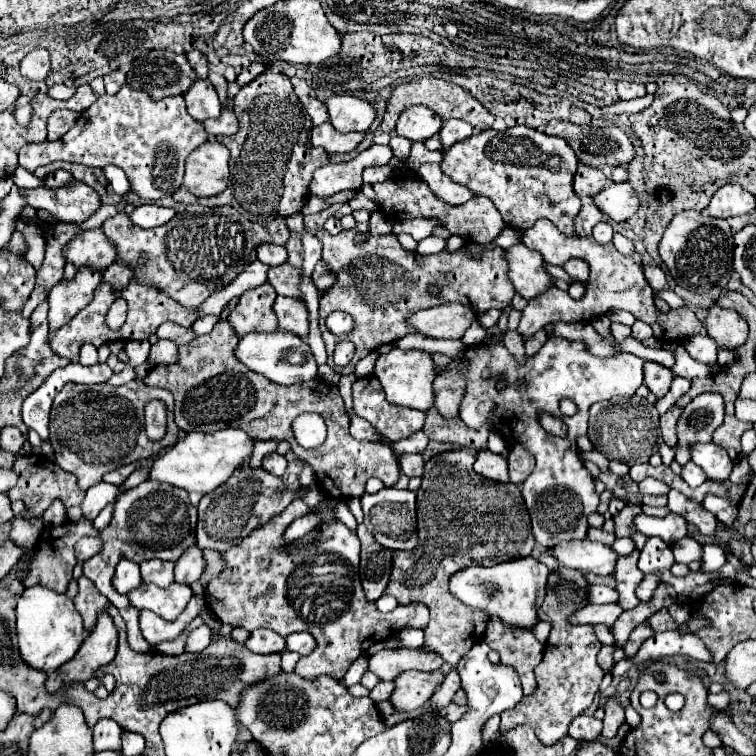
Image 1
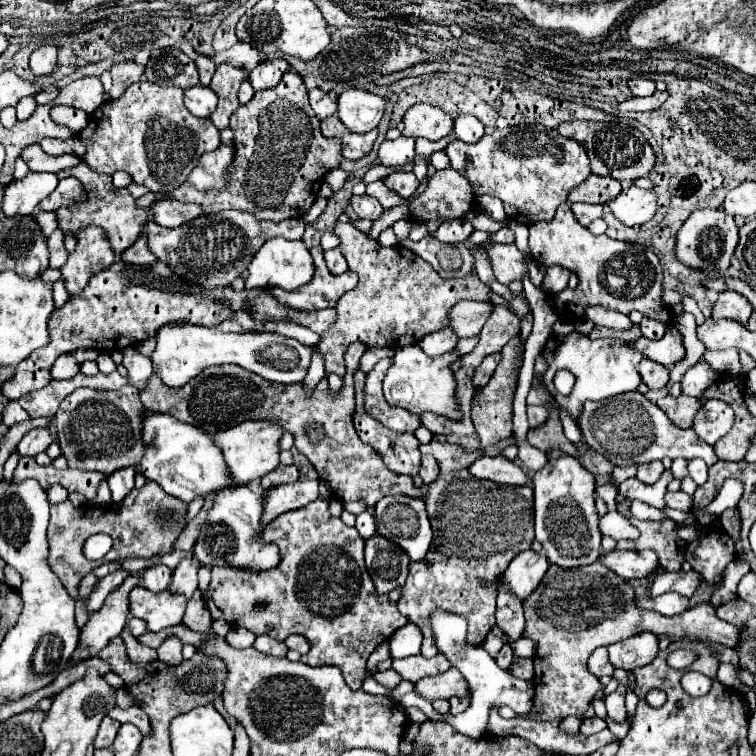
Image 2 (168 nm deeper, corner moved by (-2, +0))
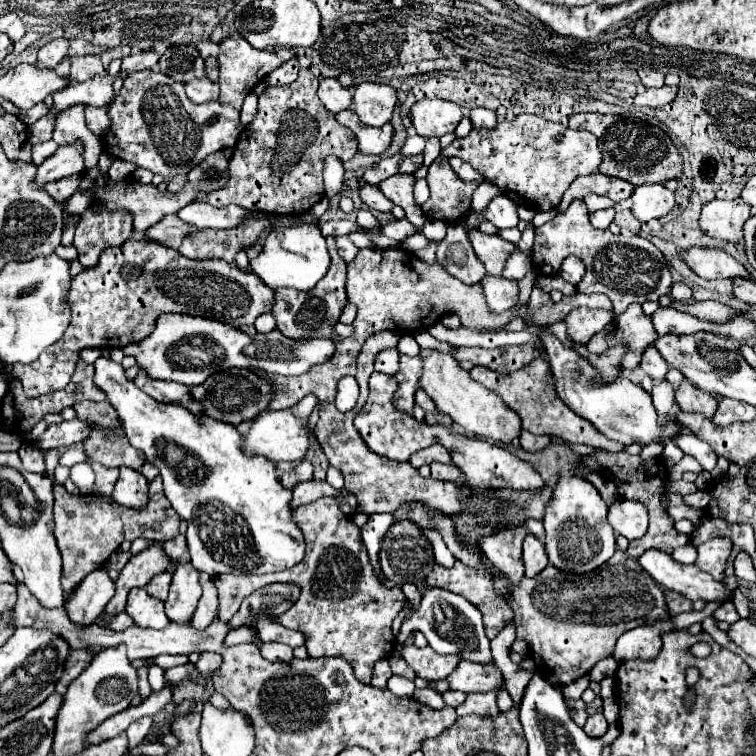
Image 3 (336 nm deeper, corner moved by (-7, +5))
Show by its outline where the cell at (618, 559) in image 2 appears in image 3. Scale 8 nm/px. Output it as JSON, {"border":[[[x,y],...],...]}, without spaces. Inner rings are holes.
{"border":[[[647,550],[639,564],[663,586],[683,594],[689,600],[705,602],[725,602],[733,600],[733,590],[727,584],[713,580],[707,572],[675,562],[669,554],[661,550]]]}

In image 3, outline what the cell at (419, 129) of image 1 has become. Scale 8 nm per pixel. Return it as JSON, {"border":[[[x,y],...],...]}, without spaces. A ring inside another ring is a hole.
{"border":[[[419,100],[411,108],[411,120],[419,136],[443,136],[457,128],[461,122],[461,106],[447,100]]]}

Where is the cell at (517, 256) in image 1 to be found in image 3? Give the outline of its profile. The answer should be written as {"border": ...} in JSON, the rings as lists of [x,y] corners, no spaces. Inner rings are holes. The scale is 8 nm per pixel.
{"border":[[[471,230],[471,232],[467,232],[467,236],[471,238],[471,246],[473,246],[477,258],[481,258],[481,262],[485,264],[487,274],[501,276],[505,260],[515,250],[515,246],[499,236],[483,234],[481,230]]]}

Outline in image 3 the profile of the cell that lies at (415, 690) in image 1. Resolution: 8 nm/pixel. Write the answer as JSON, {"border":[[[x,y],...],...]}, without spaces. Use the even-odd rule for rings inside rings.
{"border":[[[463,660],[447,680],[451,690],[461,690],[465,694],[499,690],[503,686],[503,674],[495,664],[483,666],[467,660]]]}

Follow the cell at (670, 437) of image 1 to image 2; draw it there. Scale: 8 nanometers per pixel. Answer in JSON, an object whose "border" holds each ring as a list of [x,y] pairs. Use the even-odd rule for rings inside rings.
{"border":[[[680,395],[680,397],[662,397],[658,399],[656,403],[668,417],[670,421],[676,425],[676,427],[690,427],[692,425],[692,419],[696,415],[696,411],[700,409],[700,399],[696,397],[686,397],[686,395]]]}

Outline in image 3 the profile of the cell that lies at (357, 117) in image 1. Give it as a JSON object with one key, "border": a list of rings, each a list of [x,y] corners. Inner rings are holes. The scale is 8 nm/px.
{"border":[[[365,82],[355,88],[351,110],[355,110],[367,126],[383,126],[391,120],[397,104],[397,92],[387,84]]]}

